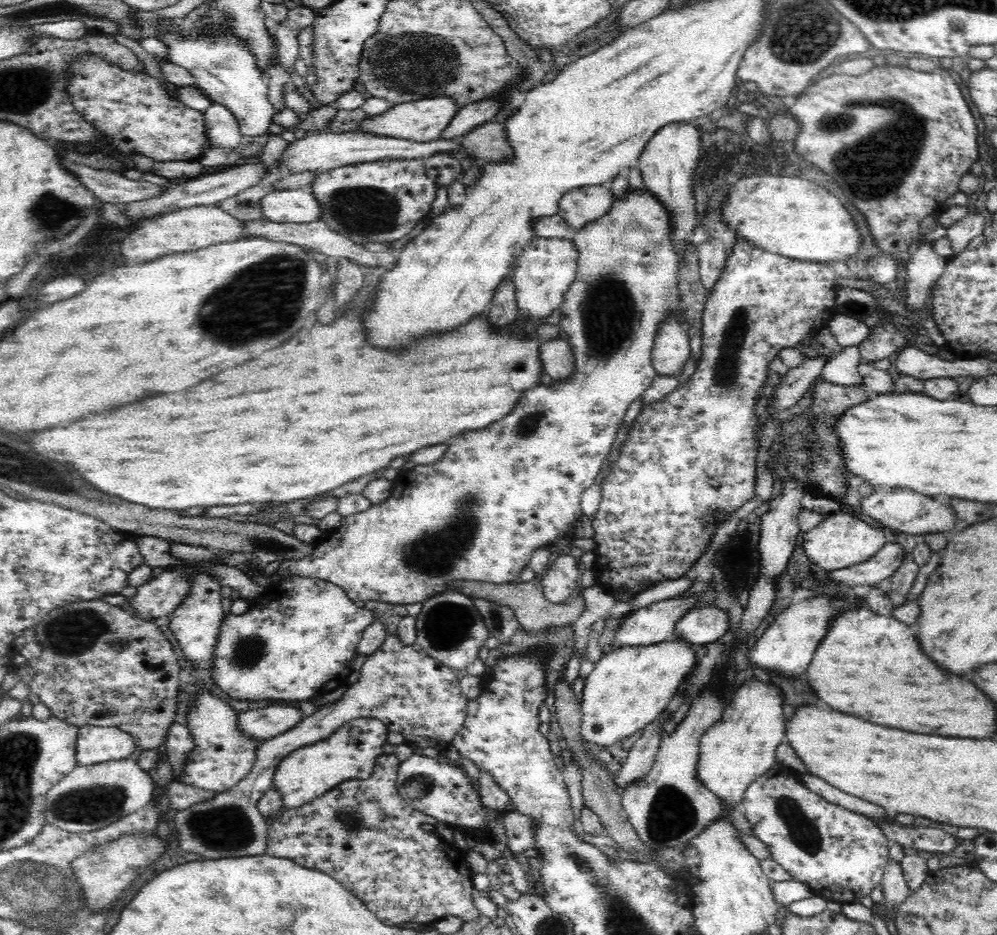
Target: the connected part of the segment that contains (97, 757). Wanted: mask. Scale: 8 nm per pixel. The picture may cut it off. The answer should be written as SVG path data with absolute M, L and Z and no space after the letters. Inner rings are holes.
M84 725L79 727L75 757L78 765L90 766L128 758L134 748L134 739L119 728Z

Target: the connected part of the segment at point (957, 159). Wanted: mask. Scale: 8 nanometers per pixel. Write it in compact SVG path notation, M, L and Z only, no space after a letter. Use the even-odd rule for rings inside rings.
M876 66L876 68L858 76L833 74L820 79L815 84L812 83L802 94L796 96L796 102L790 108L786 108L785 112L797 118L799 122L799 133L793 144L789 144L792 152L795 151L795 154L798 154L800 158L810 161L836 180L836 184L844 190L846 198L864 214L869 224L869 230L873 234L873 244L878 246L879 251L883 250L893 255L913 248L918 234L922 233L920 222L932 214L937 214L946 199L961 191L959 187L961 178L970 170L970 166L978 161L976 122L970 113L962 90L946 70L916 72L916 70L902 68L902 66Z

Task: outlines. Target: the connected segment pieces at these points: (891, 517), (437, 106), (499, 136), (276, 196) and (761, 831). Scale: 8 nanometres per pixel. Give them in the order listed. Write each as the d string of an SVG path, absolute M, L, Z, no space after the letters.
M888 490L888 492L874 492L870 496L864 496L860 502L862 513L868 514L878 520L886 529L891 528L898 533L926 534L931 532L946 532L954 528L954 512L946 508L944 504L936 502L934 498L928 498L924 494L918 494L914 490Z
M448 95L418 99L417 101L391 106L384 114L368 115L367 119L359 124L358 131L405 138L415 142L433 142L440 139L442 132L448 128L450 120L456 116L460 109L460 105L454 101L454 98L448 97Z
M496 120L474 127L459 139L464 150L472 154L478 162L510 160L514 154L512 147L508 144L505 125Z
M296 187L295 189L270 191L260 200L260 210L264 219L272 222L301 223L319 220L321 206L311 193L311 187Z
M777 761L770 770L766 770L748 786L740 805L754 835L768 846L772 859L787 870L790 876L808 885L814 895L841 905L862 902L874 888L883 884L884 872L890 860L891 843L872 819L828 802L819 794L808 790L795 776L794 772Z

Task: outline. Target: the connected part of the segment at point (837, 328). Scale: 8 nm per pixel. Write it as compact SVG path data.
M838 312L830 318L828 329L842 347L858 346L871 334L866 323Z

